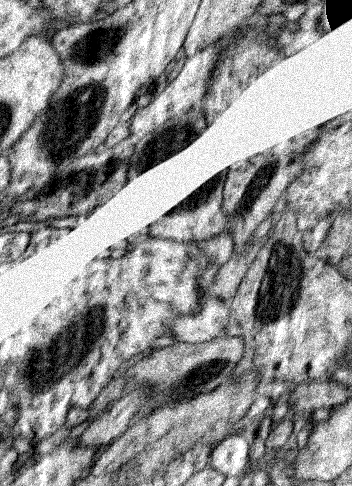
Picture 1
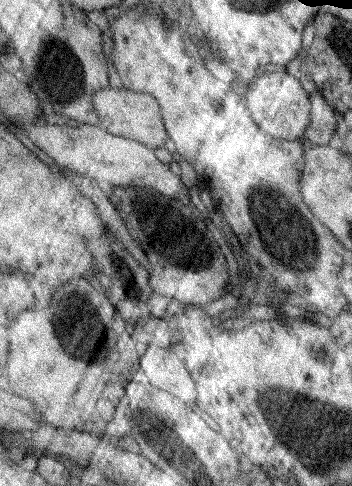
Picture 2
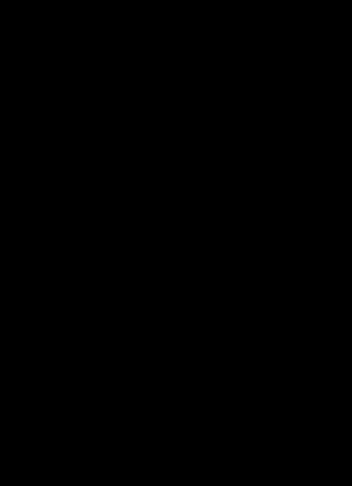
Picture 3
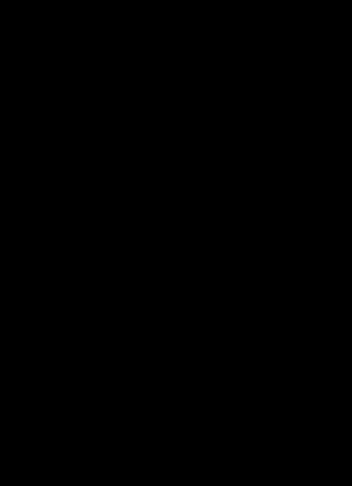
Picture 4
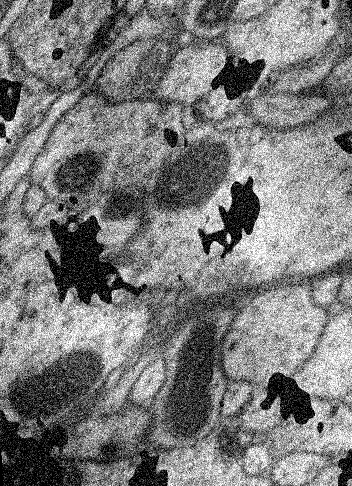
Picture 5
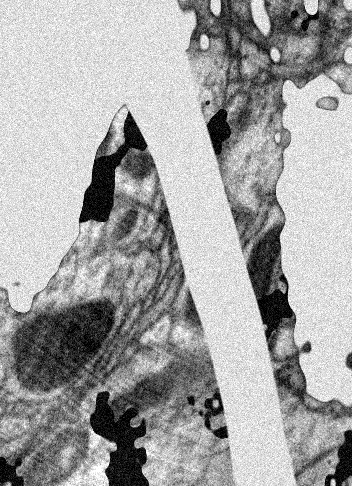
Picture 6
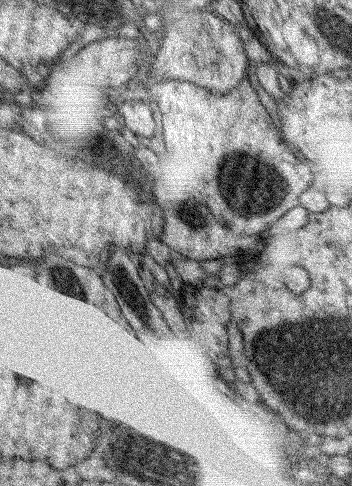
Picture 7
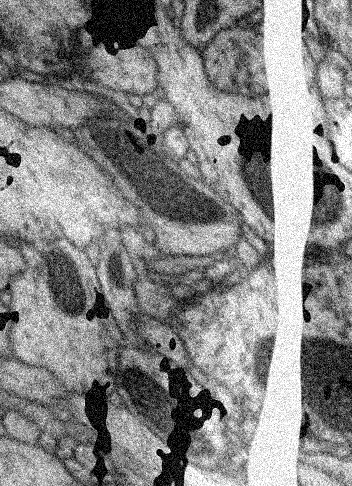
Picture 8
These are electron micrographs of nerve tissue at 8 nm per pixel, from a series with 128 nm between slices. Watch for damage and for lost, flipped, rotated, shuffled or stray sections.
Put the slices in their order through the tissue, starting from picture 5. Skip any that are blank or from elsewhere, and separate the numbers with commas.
5, 6, 7, 8, 2, 1

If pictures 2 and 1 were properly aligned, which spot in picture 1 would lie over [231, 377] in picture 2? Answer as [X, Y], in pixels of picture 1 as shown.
[109, 308]

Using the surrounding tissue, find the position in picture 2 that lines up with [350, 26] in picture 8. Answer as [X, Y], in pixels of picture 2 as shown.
[351, 83]

